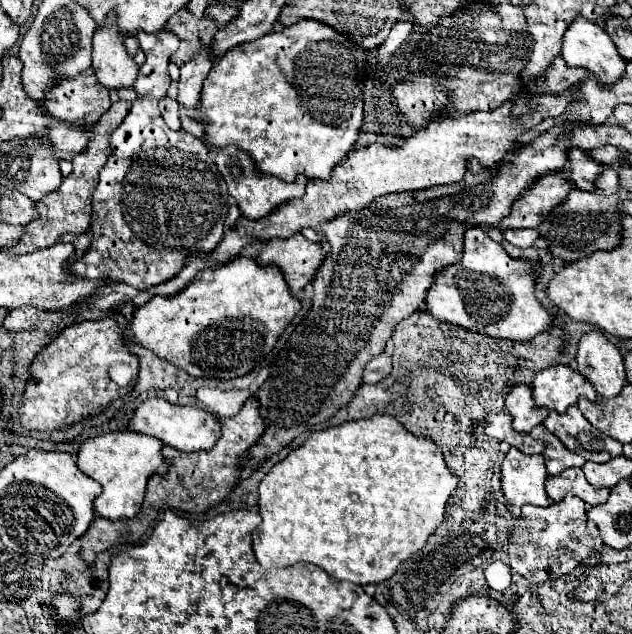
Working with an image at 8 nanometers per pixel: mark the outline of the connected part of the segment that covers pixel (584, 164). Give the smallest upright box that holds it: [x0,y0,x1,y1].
[556,147,604,191]

